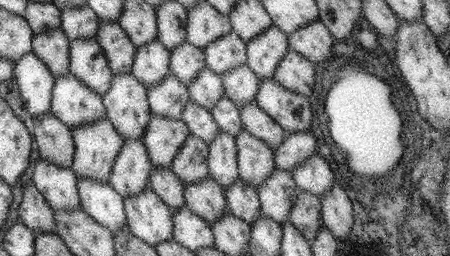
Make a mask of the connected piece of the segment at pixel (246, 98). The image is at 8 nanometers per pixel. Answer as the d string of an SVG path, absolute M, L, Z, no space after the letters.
M247 63L225 71L222 80L225 86L225 96L231 99L237 107L241 108L256 100L260 80Z

